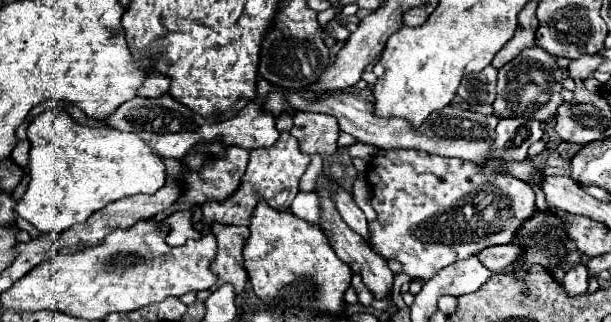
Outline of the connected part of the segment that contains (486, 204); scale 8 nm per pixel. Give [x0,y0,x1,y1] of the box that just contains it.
[367,150,537,280]

